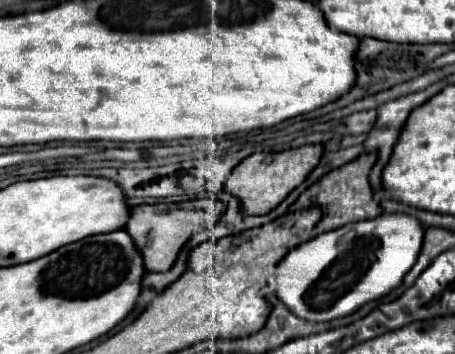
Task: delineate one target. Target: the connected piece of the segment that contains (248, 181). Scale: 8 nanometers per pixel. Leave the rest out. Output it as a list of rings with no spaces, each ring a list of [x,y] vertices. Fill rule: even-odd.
[[[318,144],[300,146],[294,150],[274,152],[274,154],[252,154],[244,158],[226,178],[224,192],[236,196],[240,200],[240,206],[244,214],[268,214],[272,208],[276,208],[296,186],[304,182],[304,178],[312,172],[312,168],[318,164],[324,148]]]

